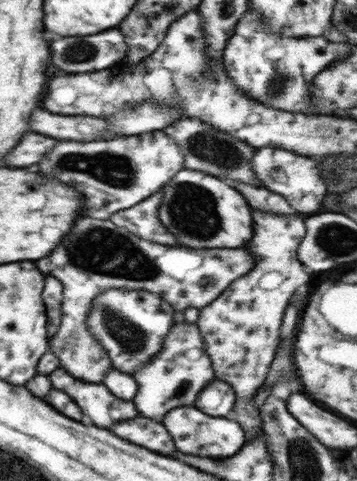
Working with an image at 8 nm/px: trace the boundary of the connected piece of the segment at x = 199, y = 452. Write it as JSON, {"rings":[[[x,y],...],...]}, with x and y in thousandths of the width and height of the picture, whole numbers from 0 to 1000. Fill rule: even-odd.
{"rings":[[[487,848],[459,869],[459,886],[487,911],[493,931],[527,948],[630,954],[655,948],[689,923],[689,904],[672,881],[633,869],[594,869],[549,848]]]}

